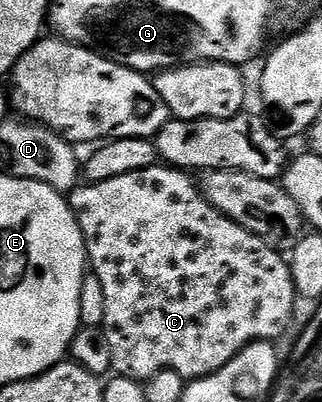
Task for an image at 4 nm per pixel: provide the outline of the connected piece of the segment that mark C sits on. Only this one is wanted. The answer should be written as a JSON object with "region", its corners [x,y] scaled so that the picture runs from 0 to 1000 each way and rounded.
{"region":[[[488,405],[441,425],[404,425],[354,445],[295,455],[261,455],[220,473],[217,507],[242,545],[242,565],[261,587],[261,612],[273,627],[273,659],[283,677],[317,694],[317,724],[329,734],[329,794],[320,823],[342,853],[342,893],[351,920],[376,938],[438,953],[466,945],[506,918],[553,923],[575,943],[646,938],[702,913],[720,893],[789,848],[835,848],[866,841],[894,808],[907,776],[919,769],[925,731],[913,714],[904,657],[873,622],[848,614],[817,590],[792,590],[702,535],[689,535],[621,480],[621,463],[593,428],[540,420],[506,405]]]}

